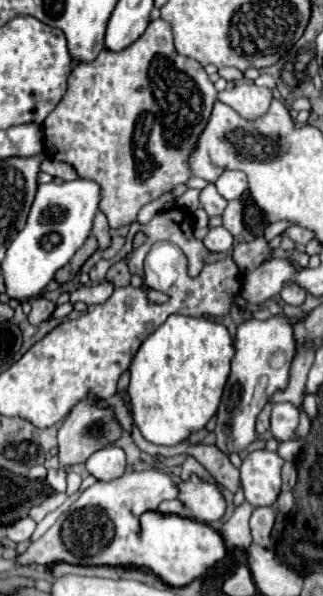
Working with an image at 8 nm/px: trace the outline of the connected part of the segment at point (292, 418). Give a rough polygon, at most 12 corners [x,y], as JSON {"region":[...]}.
{"region":[[273,403],[271,433],[289,441],[299,425],[299,409]]}

